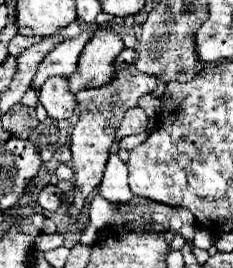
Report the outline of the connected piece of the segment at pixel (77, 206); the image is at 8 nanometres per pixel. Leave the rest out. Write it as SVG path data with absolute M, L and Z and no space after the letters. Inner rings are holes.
M127 67L115 73L115 79L97 89L83 89L77 93L79 101L79 121L73 129L71 137L71 153L75 165L75 187L73 187L73 207L71 216L74 220L78 217L91 193L99 187L103 179L103 169L111 153L111 145L115 141L115 131L121 125L121 119L127 109L137 105L137 99L145 93L151 93L157 87L157 79L151 75L143 75L135 67Z

